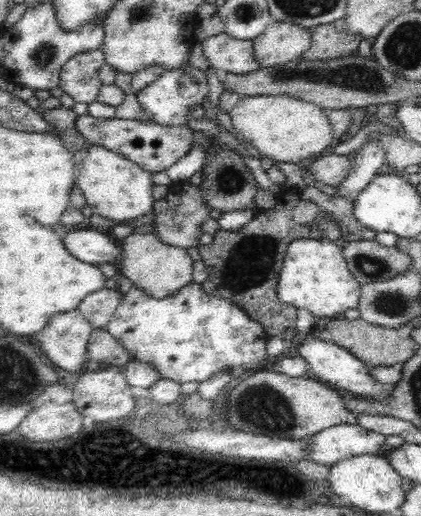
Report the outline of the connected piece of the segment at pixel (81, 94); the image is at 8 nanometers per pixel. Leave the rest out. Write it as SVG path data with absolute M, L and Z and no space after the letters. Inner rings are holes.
M101 48L87 49L61 66L58 86L71 95L75 103L93 103L102 86L98 71L106 64Z

